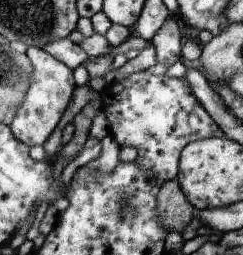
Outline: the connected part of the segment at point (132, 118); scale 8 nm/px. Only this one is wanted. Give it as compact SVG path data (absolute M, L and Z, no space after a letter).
M148 71L135 72L122 81L108 84L100 96L102 110L109 122L109 132L119 147L132 146L138 150L134 164L138 168L150 170L157 176L158 188L176 178L180 170L181 152L195 140L210 137L224 137L225 132L210 116L197 95L193 92L189 80L184 77L171 78L164 75L150 74Z

